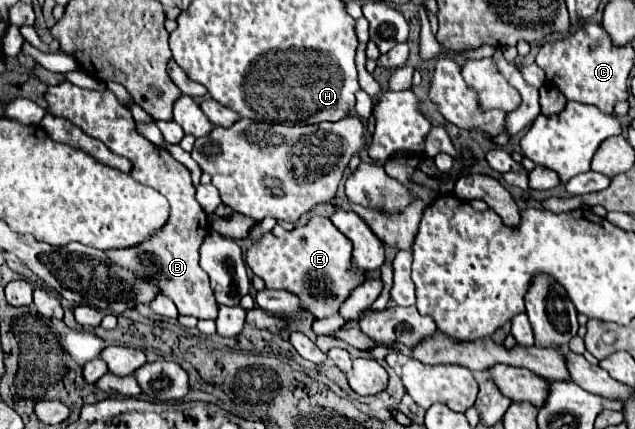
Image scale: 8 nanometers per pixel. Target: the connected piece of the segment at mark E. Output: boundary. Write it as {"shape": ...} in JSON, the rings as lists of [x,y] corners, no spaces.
{"shape":[[[312,216],[306,226],[290,232],[282,226],[274,226],[260,238],[260,242],[252,242],[246,252],[246,264],[266,282],[266,288],[290,290],[296,294],[300,306],[304,306],[316,320],[338,314],[350,292],[366,280],[366,274],[352,266],[352,242],[322,216]]]}

